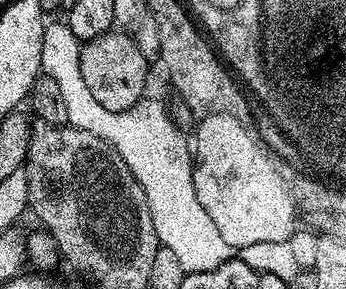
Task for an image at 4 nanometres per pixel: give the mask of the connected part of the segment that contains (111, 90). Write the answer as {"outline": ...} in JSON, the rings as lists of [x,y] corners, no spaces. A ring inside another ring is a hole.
{"outline":[[[109,32],[94,40],[83,43],[80,47],[80,67],[82,80],[86,80],[86,88],[102,104],[102,108],[110,108],[110,112],[122,113],[131,106],[137,106],[145,97],[148,86],[149,55],[143,54],[135,37],[128,38],[124,32]]]}

